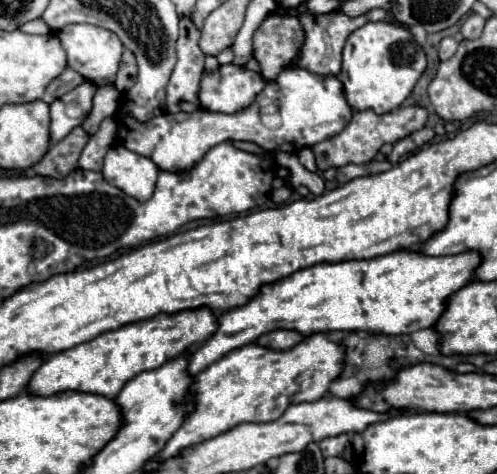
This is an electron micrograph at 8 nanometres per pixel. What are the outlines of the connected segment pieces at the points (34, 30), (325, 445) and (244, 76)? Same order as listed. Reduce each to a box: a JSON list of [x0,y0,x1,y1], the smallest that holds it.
[[21,18,51,34],[319,434,349,456],[199,64,265,114]]

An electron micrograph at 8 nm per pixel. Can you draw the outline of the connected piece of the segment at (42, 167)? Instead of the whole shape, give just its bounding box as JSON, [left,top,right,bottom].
[35,126,89,178]

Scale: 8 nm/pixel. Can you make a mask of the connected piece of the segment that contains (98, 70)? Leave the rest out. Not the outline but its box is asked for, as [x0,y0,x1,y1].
[57,24,123,86]

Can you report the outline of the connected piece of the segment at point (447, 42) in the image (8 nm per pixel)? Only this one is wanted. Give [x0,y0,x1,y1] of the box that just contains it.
[439,38,459,60]

